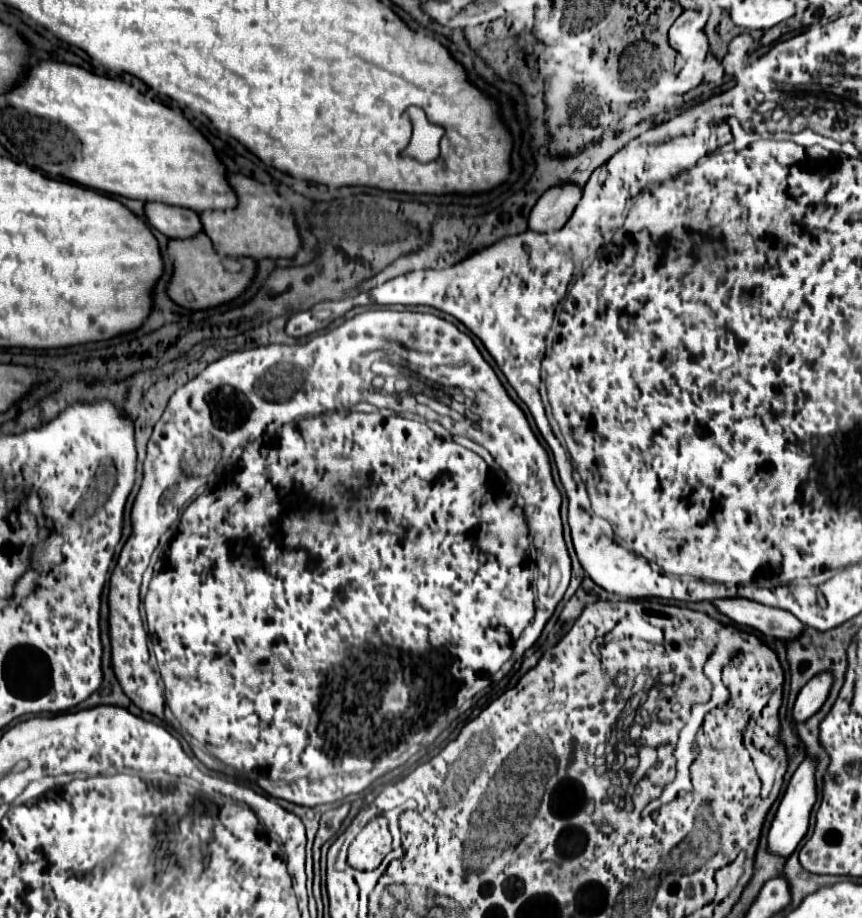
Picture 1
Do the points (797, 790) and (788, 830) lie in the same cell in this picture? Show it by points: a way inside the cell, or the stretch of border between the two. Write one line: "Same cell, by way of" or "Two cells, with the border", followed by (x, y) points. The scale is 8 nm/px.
Same cell, by way of (790, 831)

